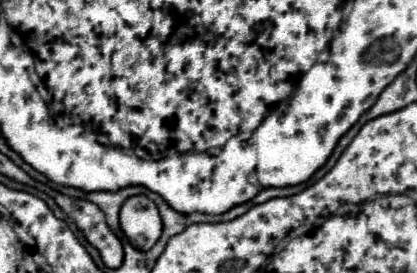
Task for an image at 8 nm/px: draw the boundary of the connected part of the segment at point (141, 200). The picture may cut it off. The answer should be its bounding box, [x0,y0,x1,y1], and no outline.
[120,194,162,252]

